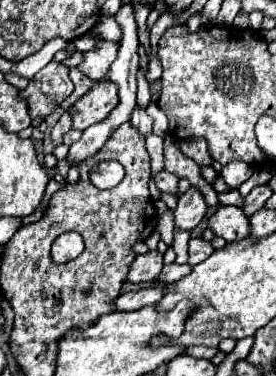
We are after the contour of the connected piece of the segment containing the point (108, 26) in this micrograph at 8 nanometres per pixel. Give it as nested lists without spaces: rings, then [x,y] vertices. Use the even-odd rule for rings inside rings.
[[[101,16],[99,22],[95,24],[95,32],[99,32],[103,40],[121,42],[121,28],[113,16]]]

